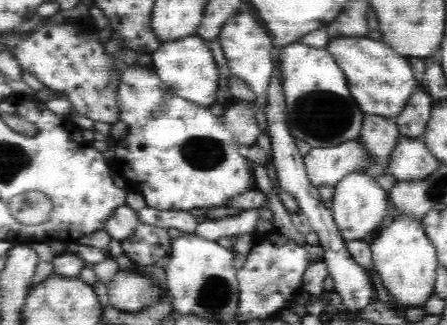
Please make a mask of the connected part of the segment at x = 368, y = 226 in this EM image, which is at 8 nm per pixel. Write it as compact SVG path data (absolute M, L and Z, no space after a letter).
M351 173L344 176L334 184L334 195L330 199L333 221L337 223L341 236L347 242L373 239L390 218L388 192L367 173Z

